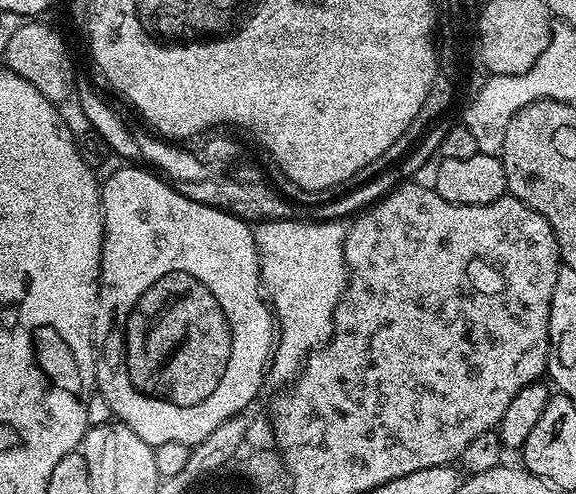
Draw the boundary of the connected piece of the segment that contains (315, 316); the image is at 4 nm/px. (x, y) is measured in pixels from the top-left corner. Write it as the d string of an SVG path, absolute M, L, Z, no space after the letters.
M259 222L253 227L265 297L276 315L276 345L265 385L285 387L298 377L302 363L329 340L336 304L346 290L344 240L347 227L337 222Z

